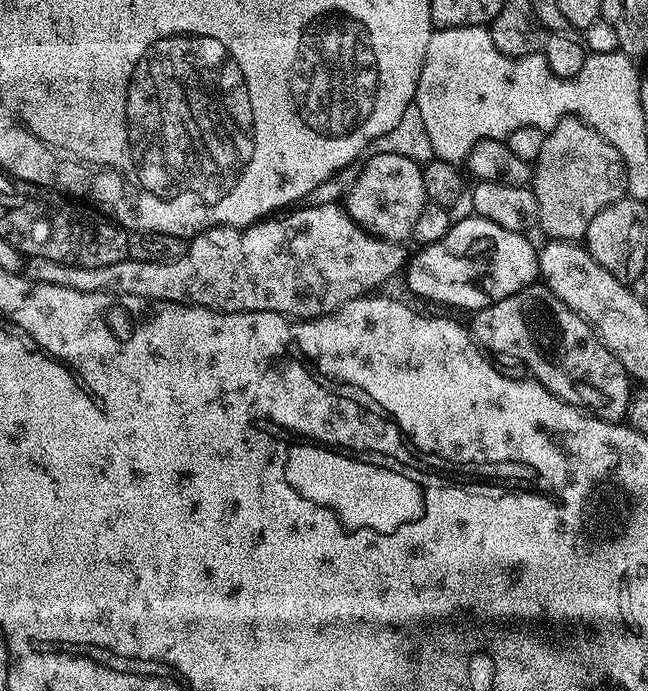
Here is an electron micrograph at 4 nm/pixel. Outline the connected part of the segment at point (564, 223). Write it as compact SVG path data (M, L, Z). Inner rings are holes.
M564 116L553 128L547 129L542 154L538 154L532 169L530 187L538 198L539 231L544 231L545 237L554 240L583 241L590 222L594 222L596 215L615 200L625 199L629 184L628 171L618 150L583 120L576 116Z

